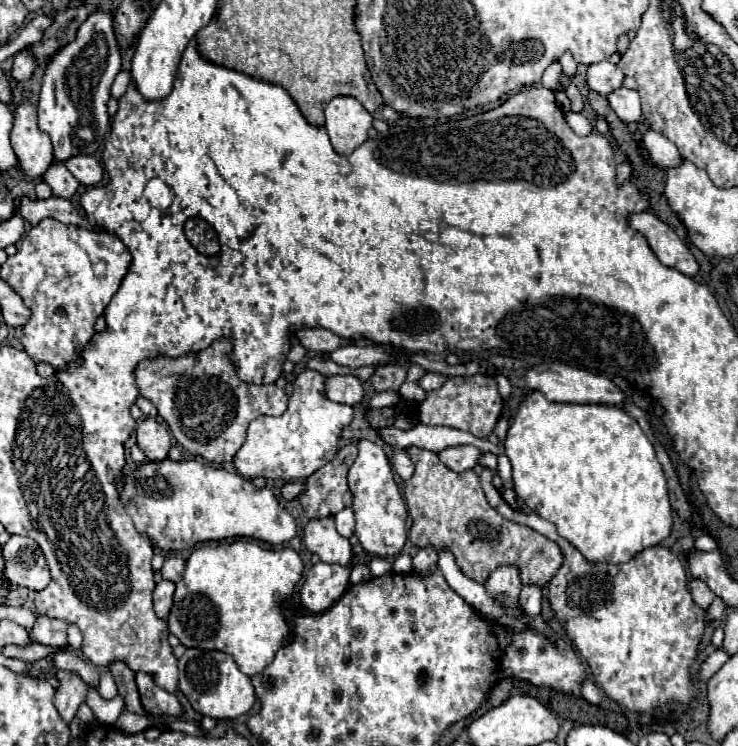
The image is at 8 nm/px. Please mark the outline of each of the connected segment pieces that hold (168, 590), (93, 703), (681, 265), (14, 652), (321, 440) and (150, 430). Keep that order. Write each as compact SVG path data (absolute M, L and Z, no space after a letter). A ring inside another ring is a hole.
M173 581L157 583L157 587L153 591L153 607L155 607L157 617L167 619L171 603L173 603L173 591L175 591L175 583Z
M89 689L87 705L91 707L95 719L106 725L114 725L124 709L124 701L119 695L116 696L116 702L108 702L95 689Z
M645 211L645 213L631 215L629 223L633 229L645 235L645 239L649 241L649 247L653 249L653 253L663 265L673 267L689 277L695 277L699 273L699 263L695 261L685 241L659 217Z
M33 643L29 647L17 647L17 645L5 645L1 649L1 653L5 657L11 657L11 659L21 659L21 661L37 661L37 659L43 659L47 655L53 655L53 653L59 653L63 649L57 649L57 647L47 647L47 645L39 645L39 643Z
M303 369L295 383L289 407L279 417L261 415L249 423L247 439L233 459L235 471L245 479L305 479L331 461L337 453L337 439L345 425L353 419L353 407L339 405L323 397L325 377L317 371Z
M143 419L135 431L137 445L145 453L149 461L163 461L167 459L171 447L169 431L157 419Z

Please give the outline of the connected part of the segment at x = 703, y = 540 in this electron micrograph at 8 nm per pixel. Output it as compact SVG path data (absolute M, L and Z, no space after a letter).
M708 534L699 535L694 541L694 548L709 552L718 548L717 542Z

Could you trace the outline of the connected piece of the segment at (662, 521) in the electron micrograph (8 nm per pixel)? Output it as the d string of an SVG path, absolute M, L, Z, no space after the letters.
M533 391L531 395L527 395L527 399L521 403L521 407L517 409L517 415L513 419L513 425L509 427L509 433L503 441L503 445L499 445L499 453L505 453L513 465L513 489L515 495L535 513L539 513L543 519L551 521L559 535L563 539L567 539L571 545L575 545L583 557L587 561L603 561L603 563L627 563L631 561L637 553L659 545L665 537L669 537L671 527L673 527L673 509L669 503L669 495L667 495L667 479L663 473L661 463L655 457L653 445L649 443L647 435L641 431L639 423L629 417L623 409L611 409L607 405L571 405L571 403L551 403L543 397L543 393Z

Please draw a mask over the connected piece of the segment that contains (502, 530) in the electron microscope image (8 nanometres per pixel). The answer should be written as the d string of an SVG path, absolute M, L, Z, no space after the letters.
M409 447L409 457L415 461L415 473L409 481L405 481L405 501L413 525L409 529L409 539L413 545L433 545L449 547L455 555L455 561L465 577L483 583L483 577L491 573L491 569L499 565L519 565L523 585L547 585L553 575L563 565L563 551L559 545L537 531L507 521L501 517L485 499L479 475L475 471L455 473L445 467L437 453Z

